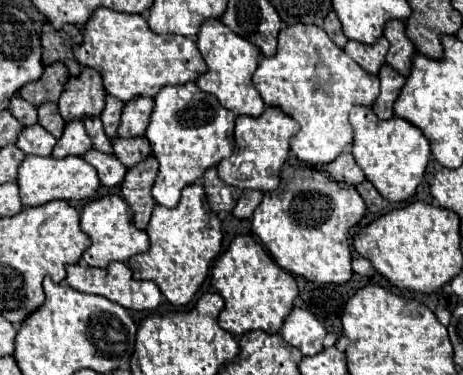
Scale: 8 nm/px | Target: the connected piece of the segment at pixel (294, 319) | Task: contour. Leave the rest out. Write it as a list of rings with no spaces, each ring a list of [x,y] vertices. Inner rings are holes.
[[[294,306],[290,314],[284,318],[280,336],[288,344],[296,346],[304,356],[312,356],[324,348],[322,342],[326,336],[326,328],[316,320],[314,314]]]

